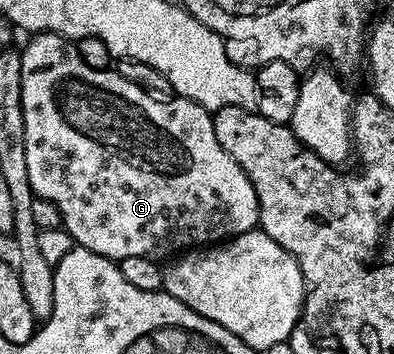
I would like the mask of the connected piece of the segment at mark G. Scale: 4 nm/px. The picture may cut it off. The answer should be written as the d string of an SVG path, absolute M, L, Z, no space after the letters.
M37 32L32 40L23 46L21 56L21 104L25 116L25 152L26 167L29 170L29 182L35 195L41 200L54 202L60 211L60 221L63 228L72 236L79 247L90 250L94 254L104 256L113 262L122 258L138 258L139 256L172 256L185 250L196 250L201 246L215 246L223 241L231 240L234 236L241 236L253 231L260 222L260 207L258 194L250 182L250 178L222 150L216 137L216 128L212 125L213 113L193 100L171 98L159 100L148 92L143 92L132 80L112 72L108 68L91 68L82 62L79 47L66 36L57 32Z

